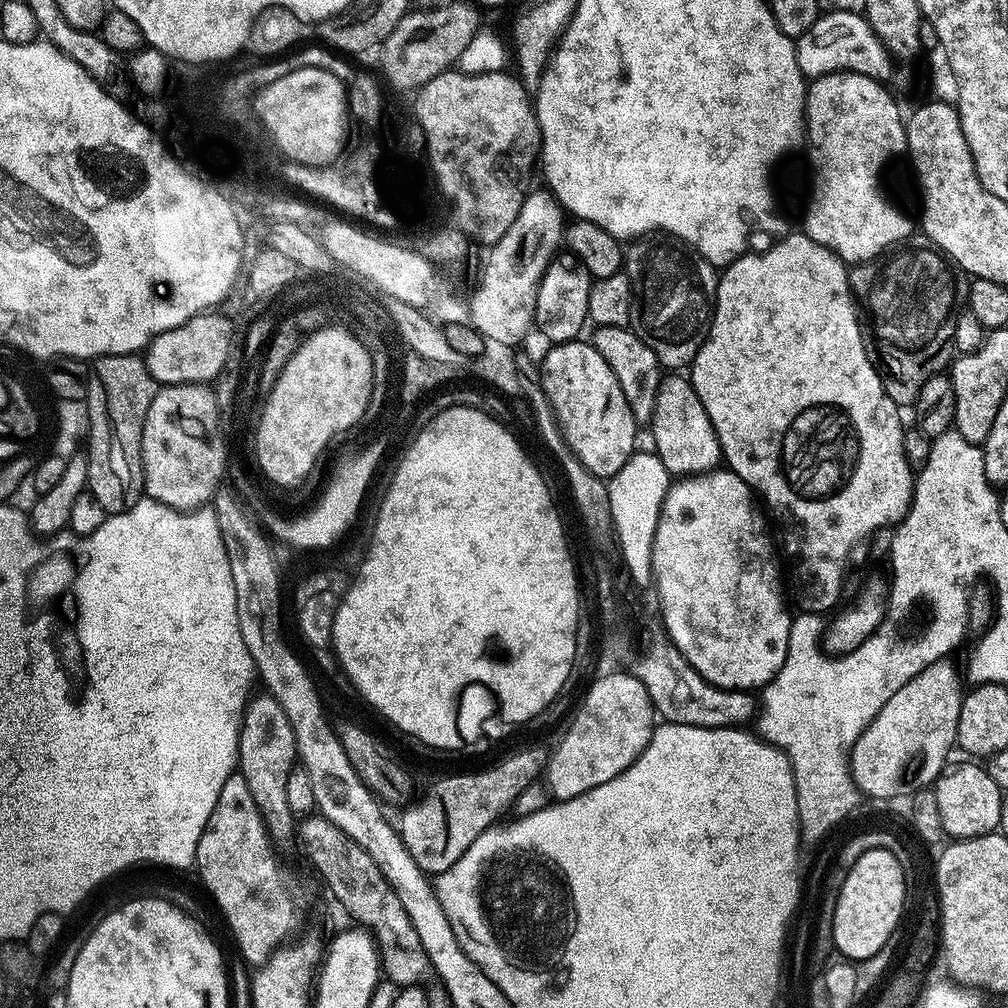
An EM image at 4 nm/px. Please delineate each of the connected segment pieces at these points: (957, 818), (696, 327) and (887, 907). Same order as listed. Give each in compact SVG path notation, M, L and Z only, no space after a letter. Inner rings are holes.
M968 762L972 764L955 764L949 763L944 771L936 777L934 791L938 798L938 811L942 814L942 826L945 833L952 840L965 840L966 838L974 838L975 836L984 836L987 832L997 831L1000 827L1000 811L1002 810L1002 802L1005 797L999 786L988 773L987 767L978 765L976 762Z
M640 238L635 242L629 243L626 248L626 275L628 281L632 284L632 294L635 300L634 319L630 325L633 332L658 358L661 369L664 370L684 370L692 363L692 359L698 354L702 342L708 337L708 327L712 325L712 310L716 307L716 282L718 279L717 269L706 258L699 256L693 248L688 247L683 240L675 238Z
M888 849L867 850L851 866L838 894L832 936L835 951L852 962L868 959L871 961L898 932L905 912L903 870L898 858Z

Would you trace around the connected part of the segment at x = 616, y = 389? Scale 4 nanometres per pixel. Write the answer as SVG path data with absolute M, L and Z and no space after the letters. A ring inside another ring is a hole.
M583 339L568 340L565 344L552 344L539 365L545 398L559 425L560 435L578 462L589 472L601 478L610 478L626 466L632 453L637 451L638 425L614 370L606 366L606 358Z

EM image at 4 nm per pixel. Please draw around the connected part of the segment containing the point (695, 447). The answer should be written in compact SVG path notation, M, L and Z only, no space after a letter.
M668 374L661 379L654 398L651 428L651 447L662 466L666 466L673 477L683 478L696 476L699 472L711 472L721 463L720 443L714 434L714 426L706 414L706 406L698 402L698 394L687 375Z

